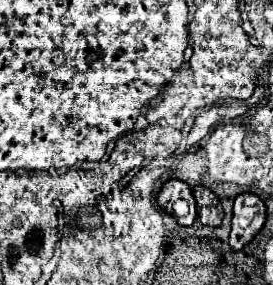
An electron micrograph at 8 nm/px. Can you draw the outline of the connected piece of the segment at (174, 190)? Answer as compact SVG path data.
M170 179L164 183L164 187L160 189L160 195L158 195L158 203L162 209L166 209L168 213L172 213L172 205L178 201L178 199L184 199L188 205L190 205L190 211L186 217L176 217L180 225L192 225L194 219L196 219L196 199L192 195L192 189L188 187L188 183L180 181L180 179Z

